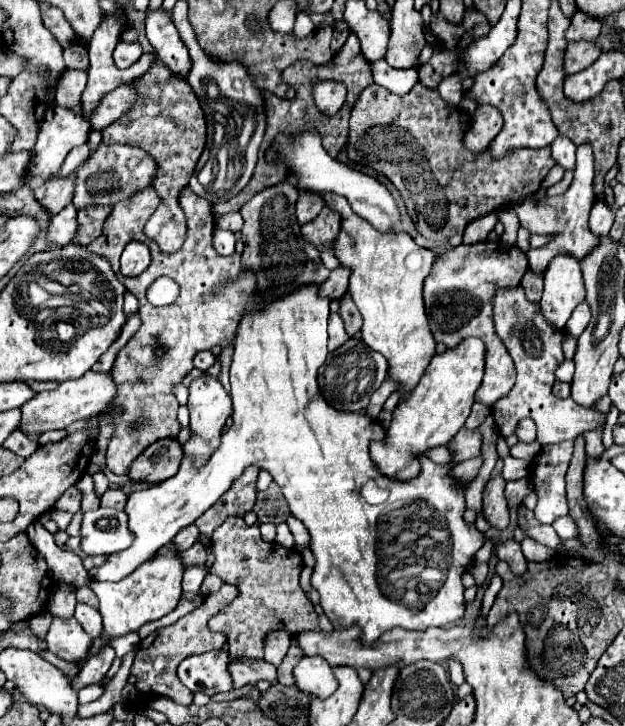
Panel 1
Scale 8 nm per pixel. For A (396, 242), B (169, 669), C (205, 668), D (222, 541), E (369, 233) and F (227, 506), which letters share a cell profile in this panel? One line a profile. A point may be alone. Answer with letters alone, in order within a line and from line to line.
A E
B
C
D
F

